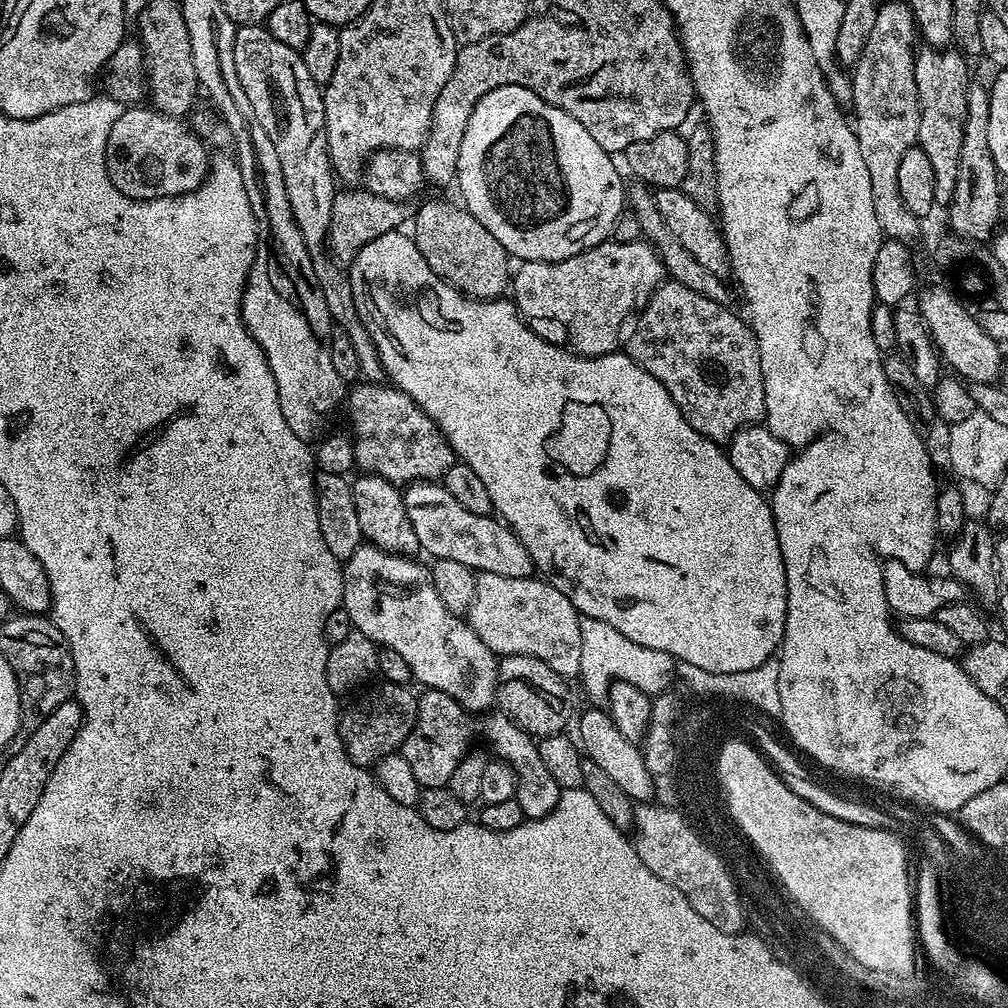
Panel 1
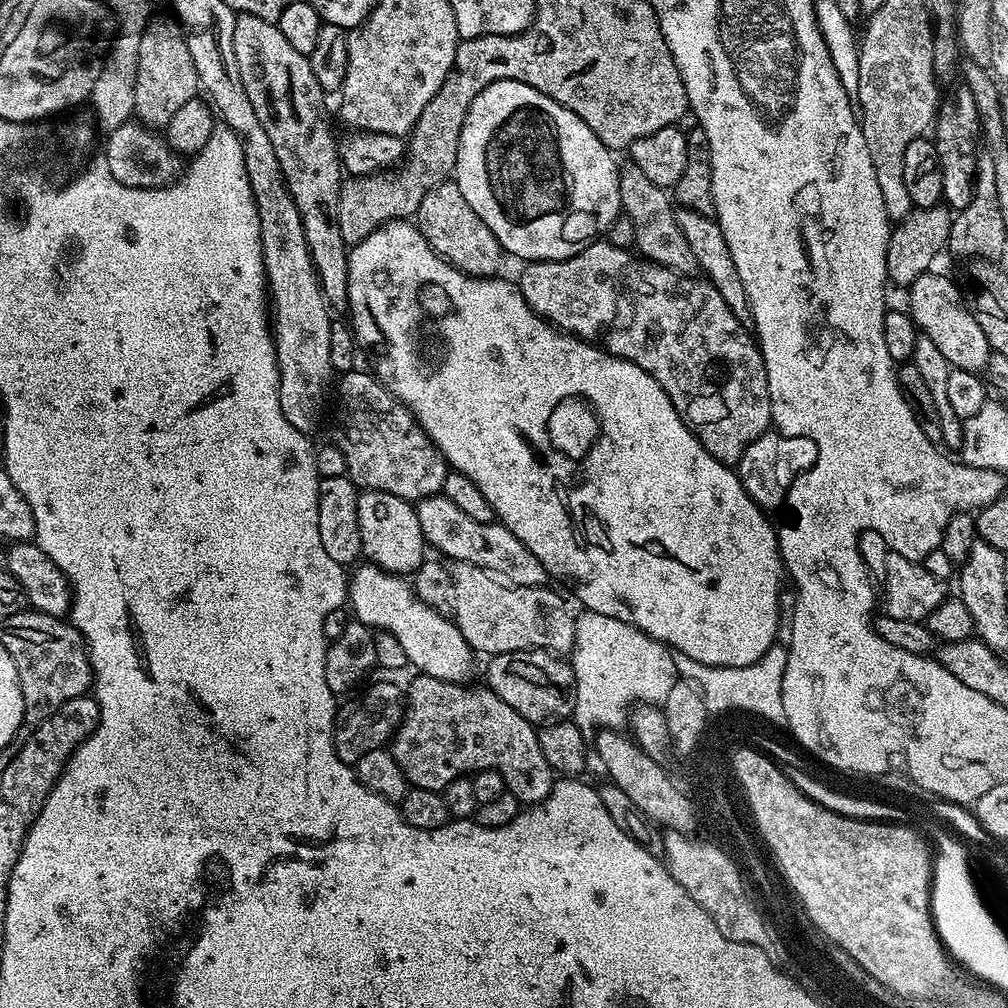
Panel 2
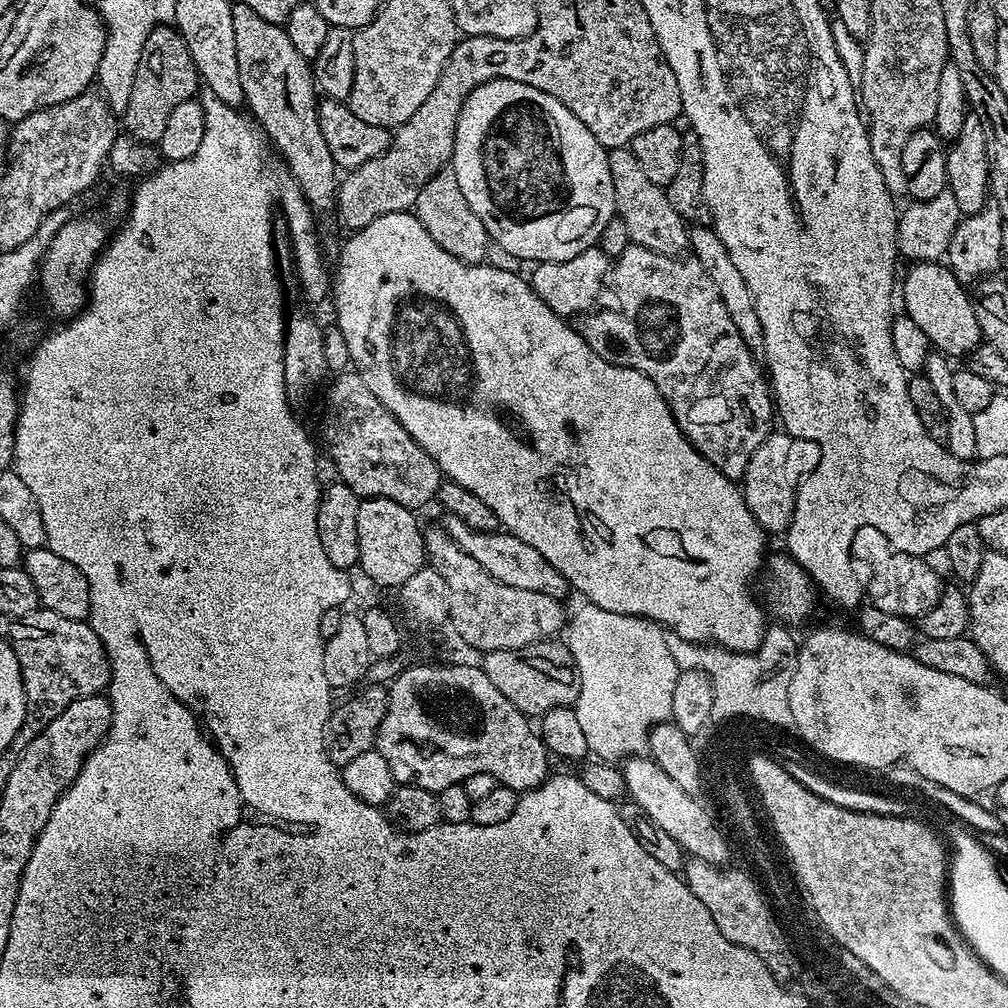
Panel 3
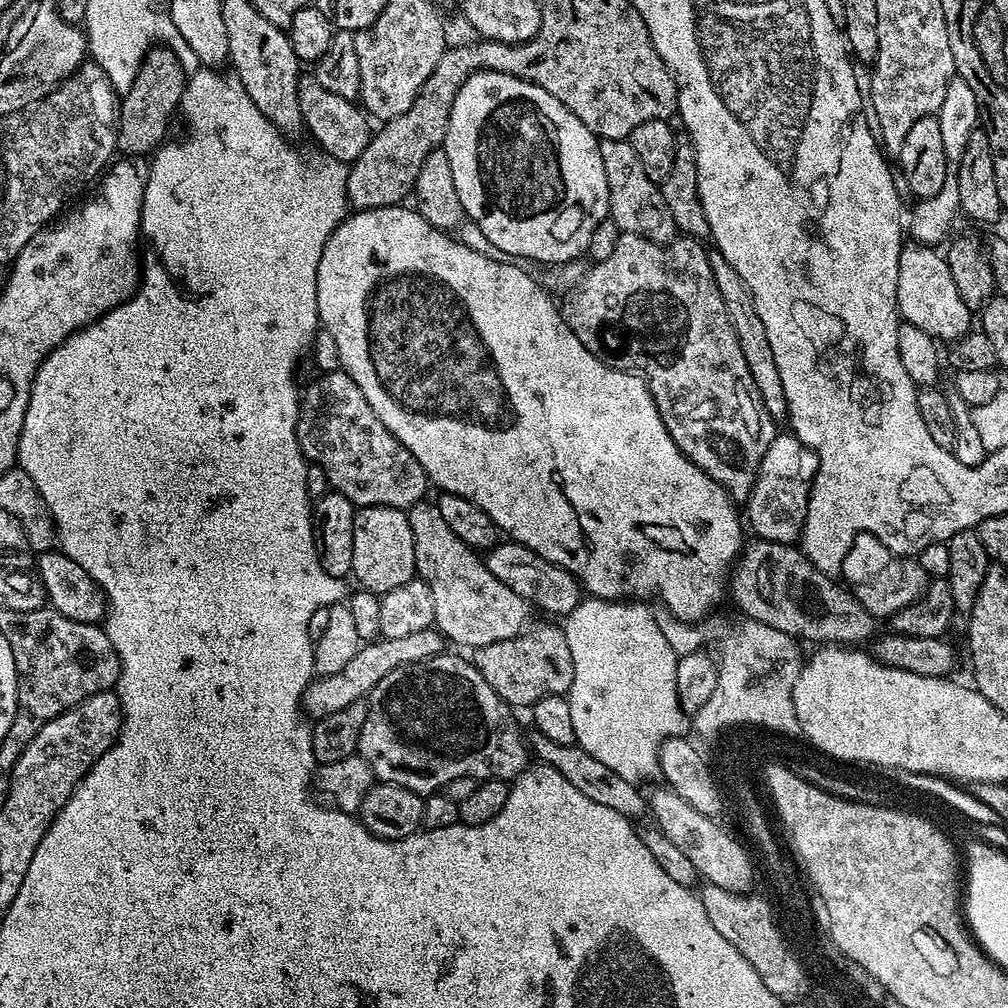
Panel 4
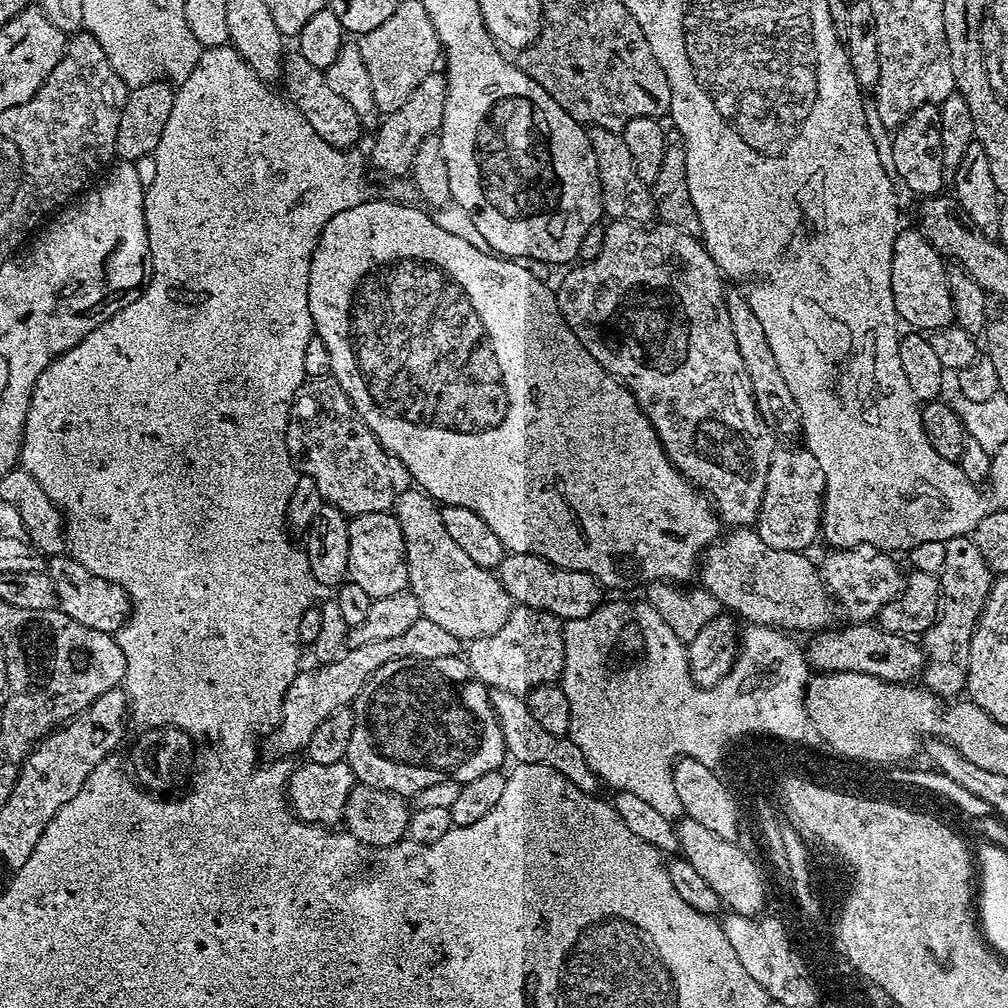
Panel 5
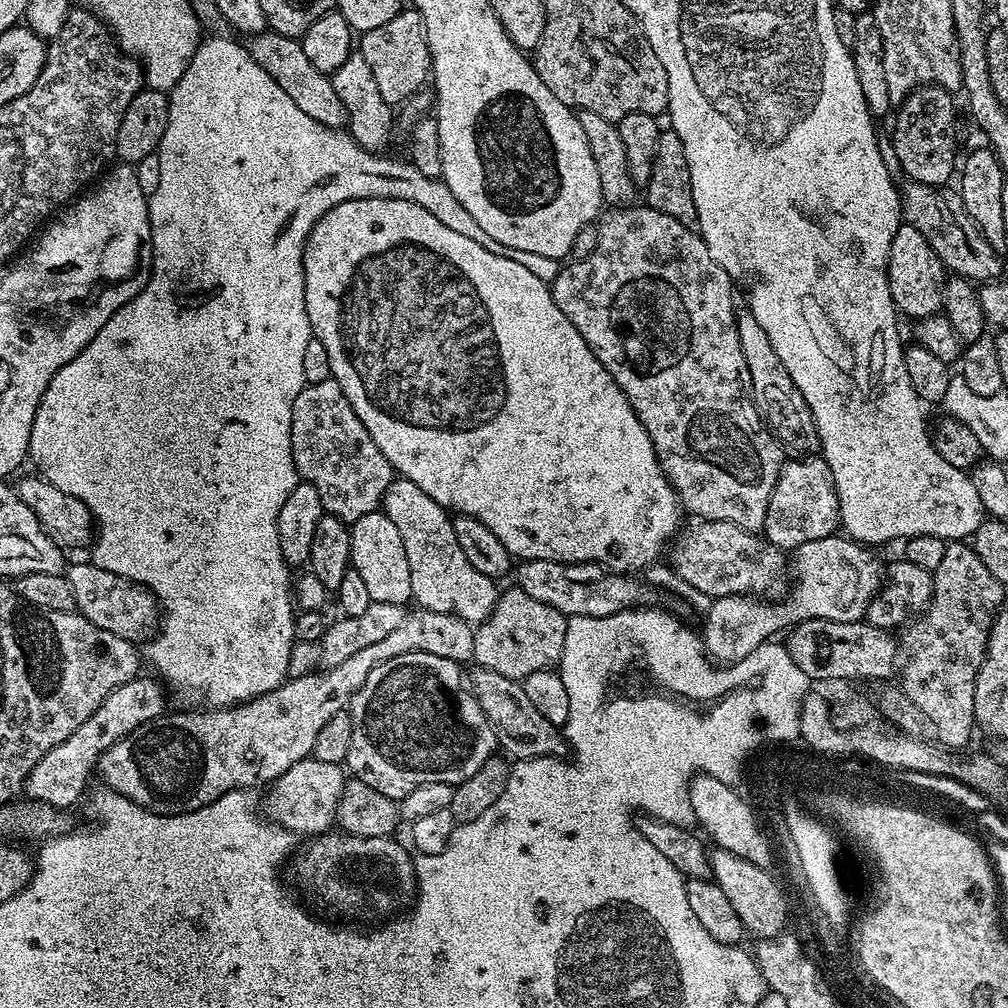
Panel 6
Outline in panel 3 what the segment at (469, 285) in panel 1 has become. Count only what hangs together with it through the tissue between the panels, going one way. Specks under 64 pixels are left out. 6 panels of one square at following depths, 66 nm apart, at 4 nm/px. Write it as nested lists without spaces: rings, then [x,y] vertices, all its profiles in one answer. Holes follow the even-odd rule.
[[[450,166],[442,167],[426,186],[422,186],[422,194],[418,194],[414,215],[426,226],[426,234],[434,238],[437,248],[443,252],[454,254],[464,264],[479,264],[487,257],[490,247],[488,231],[482,226],[478,214],[470,210],[470,202],[462,195],[462,186],[458,186],[458,178]]]

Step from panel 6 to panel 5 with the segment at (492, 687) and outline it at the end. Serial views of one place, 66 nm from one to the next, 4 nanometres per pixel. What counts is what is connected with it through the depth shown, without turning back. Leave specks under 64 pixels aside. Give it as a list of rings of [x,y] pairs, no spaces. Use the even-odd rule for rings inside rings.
[[[497,688],[491,689],[488,697],[494,714],[498,718],[498,726],[502,726],[504,751],[511,759],[513,756],[516,764],[550,766],[550,770],[558,770],[558,774],[562,774],[562,778],[566,778],[586,794],[597,791],[595,788],[596,784],[598,785],[598,777],[594,774],[594,770],[590,770],[582,750],[578,750],[578,746],[572,741],[571,736],[549,734],[544,727],[538,726],[534,714],[530,714],[525,697],[510,694],[510,690],[498,690]]]

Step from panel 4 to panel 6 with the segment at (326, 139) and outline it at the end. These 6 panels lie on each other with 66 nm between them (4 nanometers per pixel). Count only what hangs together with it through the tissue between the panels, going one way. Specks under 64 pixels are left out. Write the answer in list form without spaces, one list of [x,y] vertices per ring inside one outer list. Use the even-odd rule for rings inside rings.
[[[268,30],[263,34],[253,35],[249,40],[252,41],[247,41],[246,47],[254,62],[258,62],[258,66],[262,66],[262,70],[266,70],[270,78],[274,78],[279,88],[290,94],[294,106],[298,106],[302,114],[309,115],[310,118],[314,118],[314,122],[327,128],[340,130],[345,127],[348,115],[342,106],[342,98],[334,94],[329,73],[320,72],[318,66],[311,64],[310,58],[306,58],[306,50],[302,50],[299,39],[279,36],[278,33]]]

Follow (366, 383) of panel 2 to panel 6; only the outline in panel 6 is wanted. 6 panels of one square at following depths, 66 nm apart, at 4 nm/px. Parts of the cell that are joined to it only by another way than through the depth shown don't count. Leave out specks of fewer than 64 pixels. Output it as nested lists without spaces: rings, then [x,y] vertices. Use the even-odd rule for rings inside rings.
[[[336,380],[305,384],[298,398],[294,398],[290,446],[299,479],[314,486],[327,515],[351,522],[383,505],[386,490],[394,479],[393,466],[386,454],[378,450],[358,414],[354,414]]]

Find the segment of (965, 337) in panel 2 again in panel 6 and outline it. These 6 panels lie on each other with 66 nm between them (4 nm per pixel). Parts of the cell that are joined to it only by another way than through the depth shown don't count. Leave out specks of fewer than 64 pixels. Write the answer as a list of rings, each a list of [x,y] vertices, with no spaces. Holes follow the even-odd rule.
[[[901,223],[894,234],[894,242],[890,242],[888,281],[897,313],[904,315],[905,312],[911,318],[919,318],[937,315],[944,307],[945,266],[938,254],[934,254],[930,242],[926,242],[926,238],[922,238],[914,226]]]

